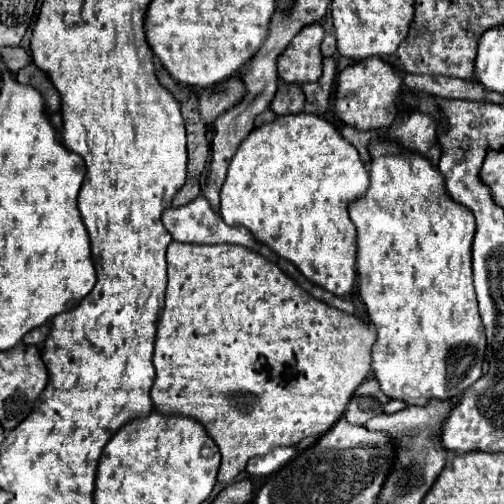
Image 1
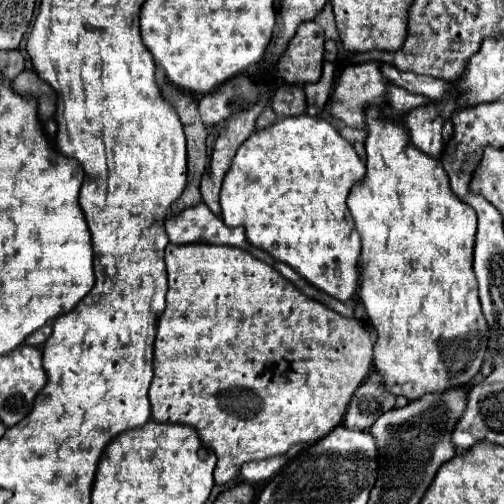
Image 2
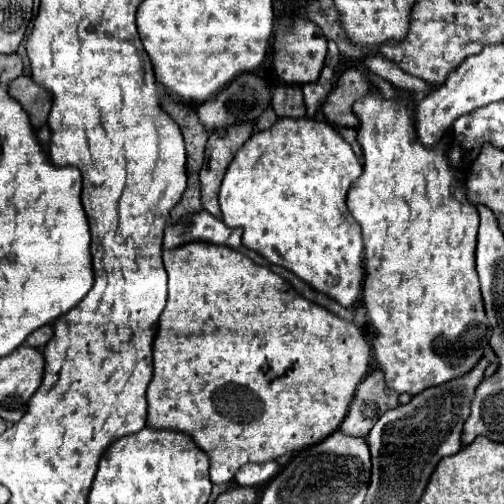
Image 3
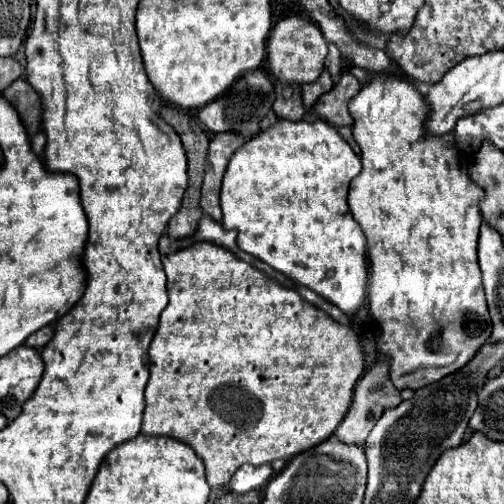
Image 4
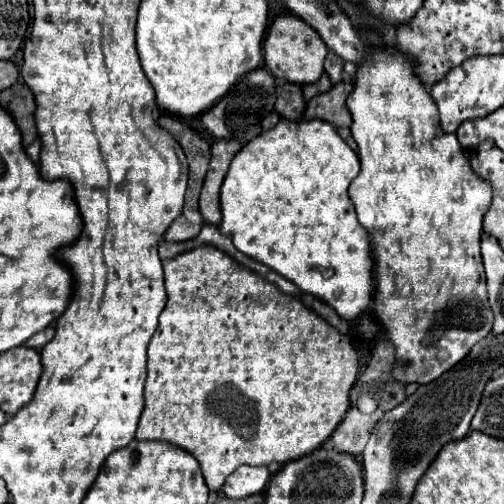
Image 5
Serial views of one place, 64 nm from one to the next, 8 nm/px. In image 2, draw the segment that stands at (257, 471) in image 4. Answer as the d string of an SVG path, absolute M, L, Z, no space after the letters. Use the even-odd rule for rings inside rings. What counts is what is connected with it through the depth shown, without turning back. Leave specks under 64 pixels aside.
M286 454L272 456L268 460L258 460L258 462L244 464L240 474L246 482L264 482L264 480L272 478L284 464L286 464Z

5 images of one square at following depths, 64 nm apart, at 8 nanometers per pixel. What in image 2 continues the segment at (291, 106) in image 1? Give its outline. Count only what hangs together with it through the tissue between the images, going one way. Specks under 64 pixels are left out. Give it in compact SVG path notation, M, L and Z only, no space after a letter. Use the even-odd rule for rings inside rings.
M284 84L272 96L272 108L278 118L284 116L300 116L306 112L306 98L302 86Z

